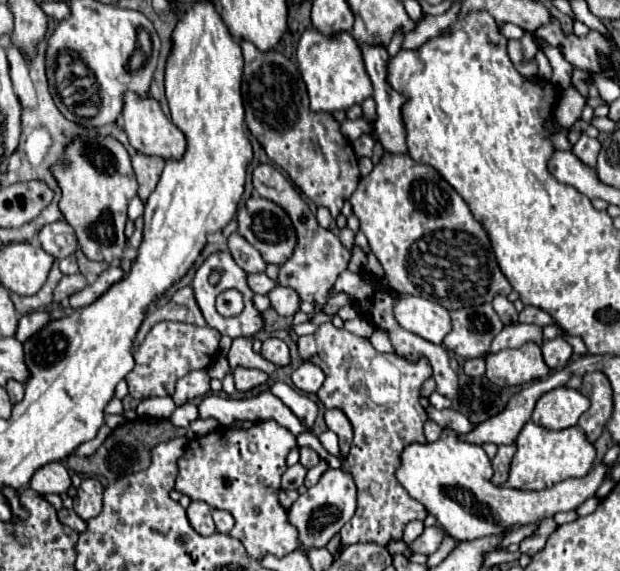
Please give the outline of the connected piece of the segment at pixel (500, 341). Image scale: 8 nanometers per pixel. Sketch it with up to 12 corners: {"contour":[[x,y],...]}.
{"contour":[[509,324],[491,342],[489,354],[543,344],[543,328]]}

